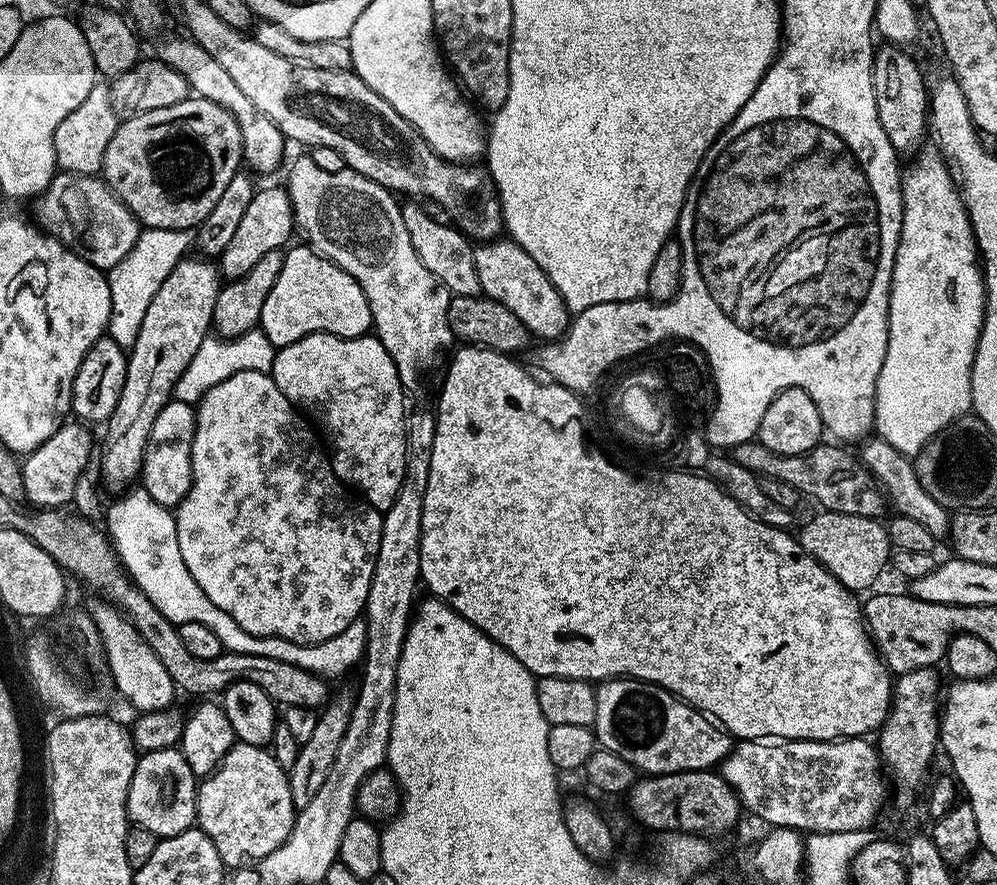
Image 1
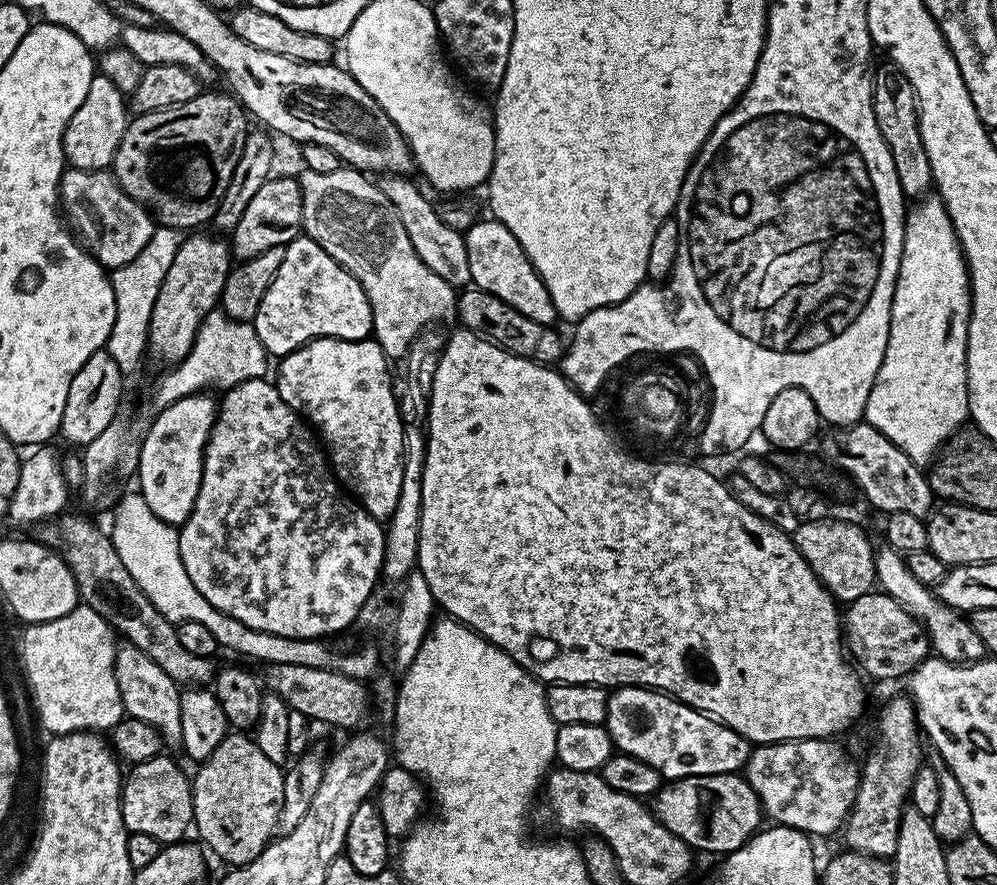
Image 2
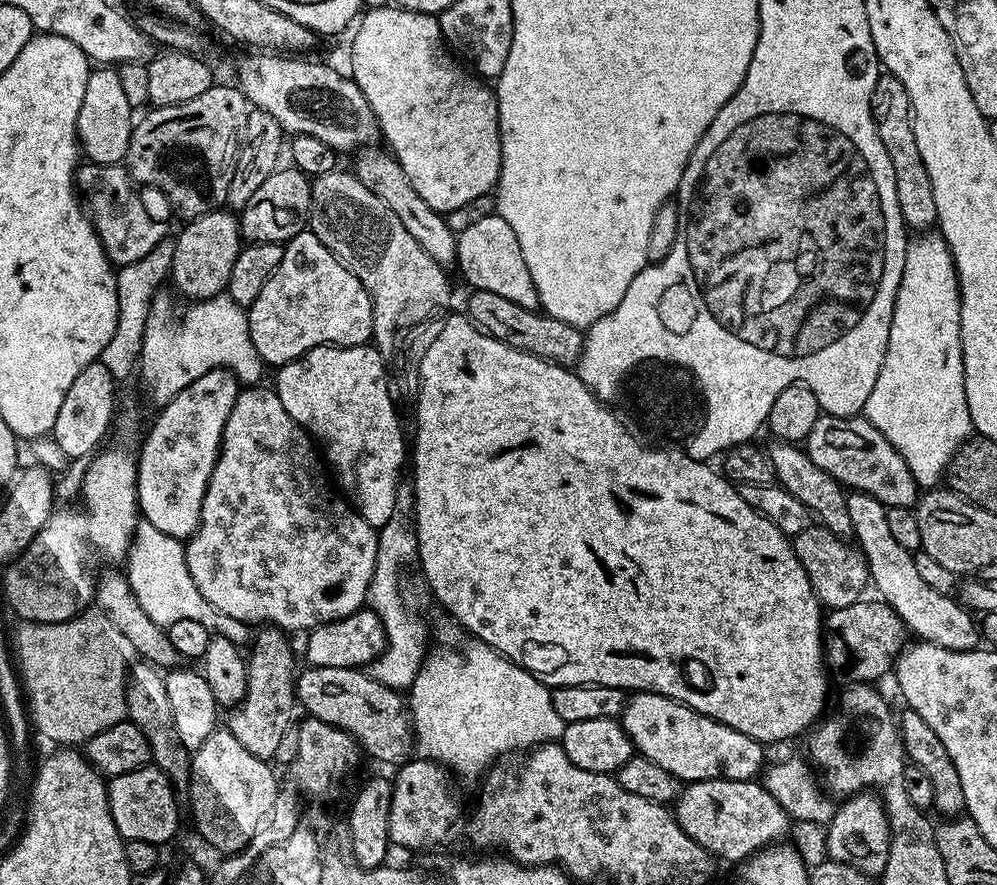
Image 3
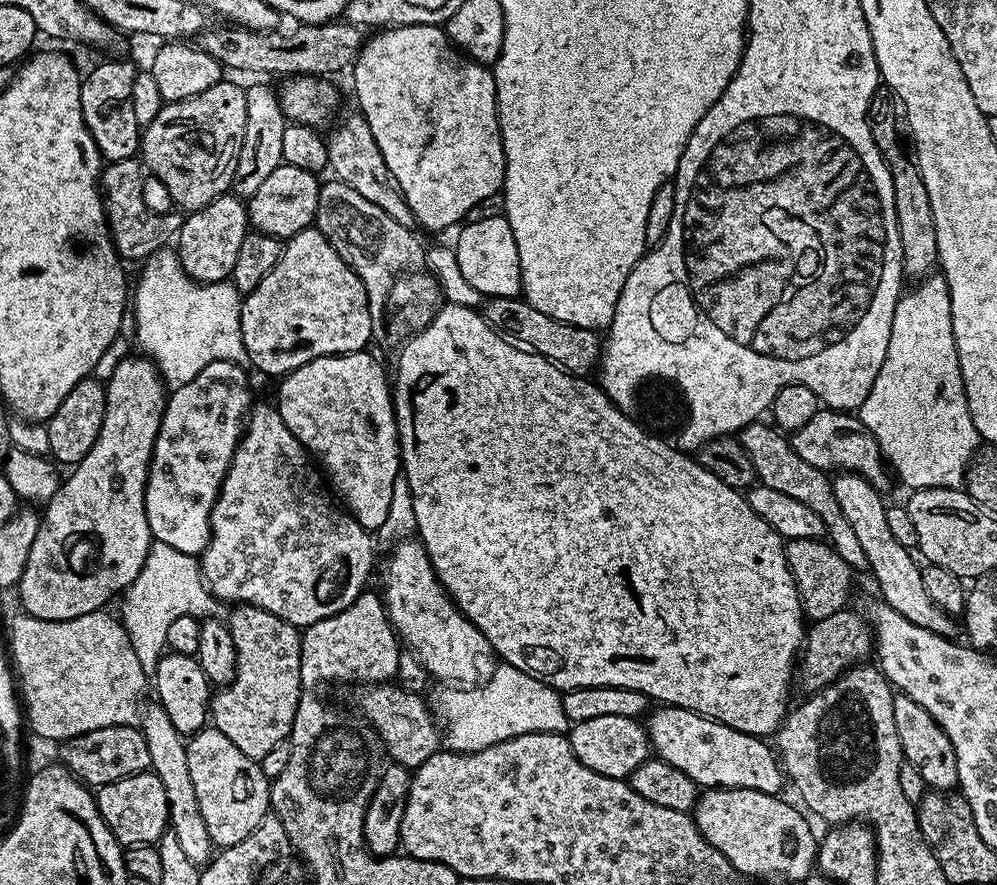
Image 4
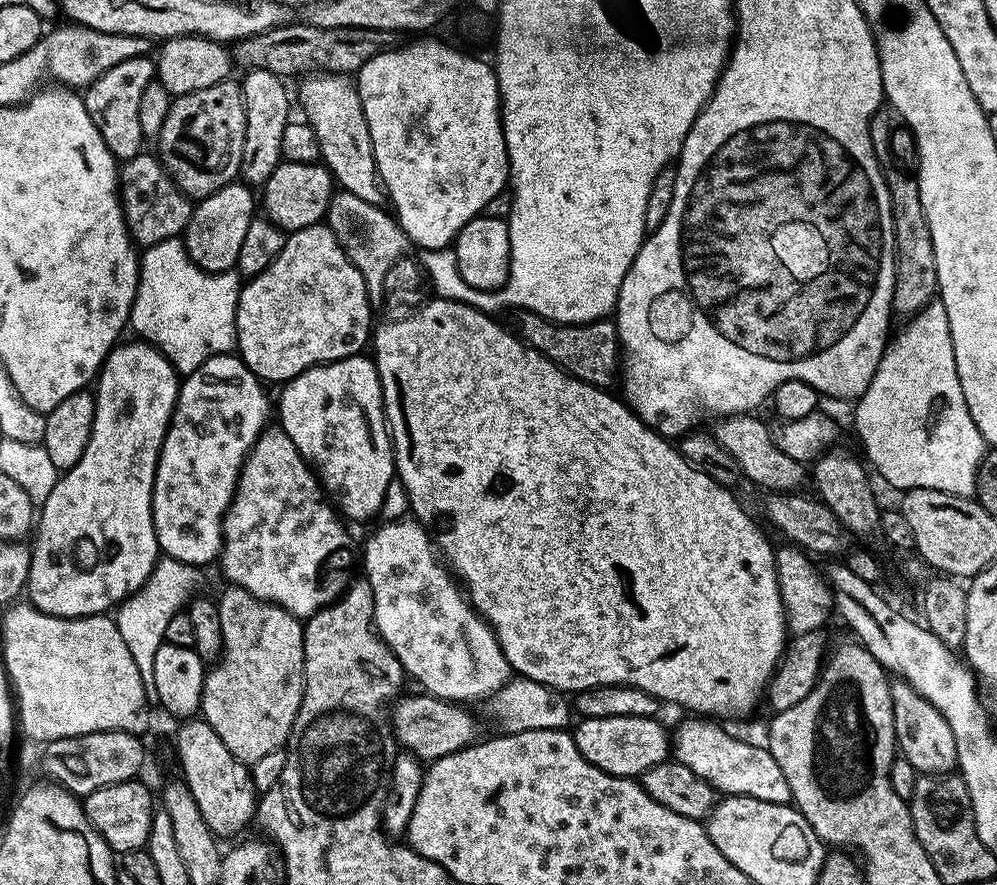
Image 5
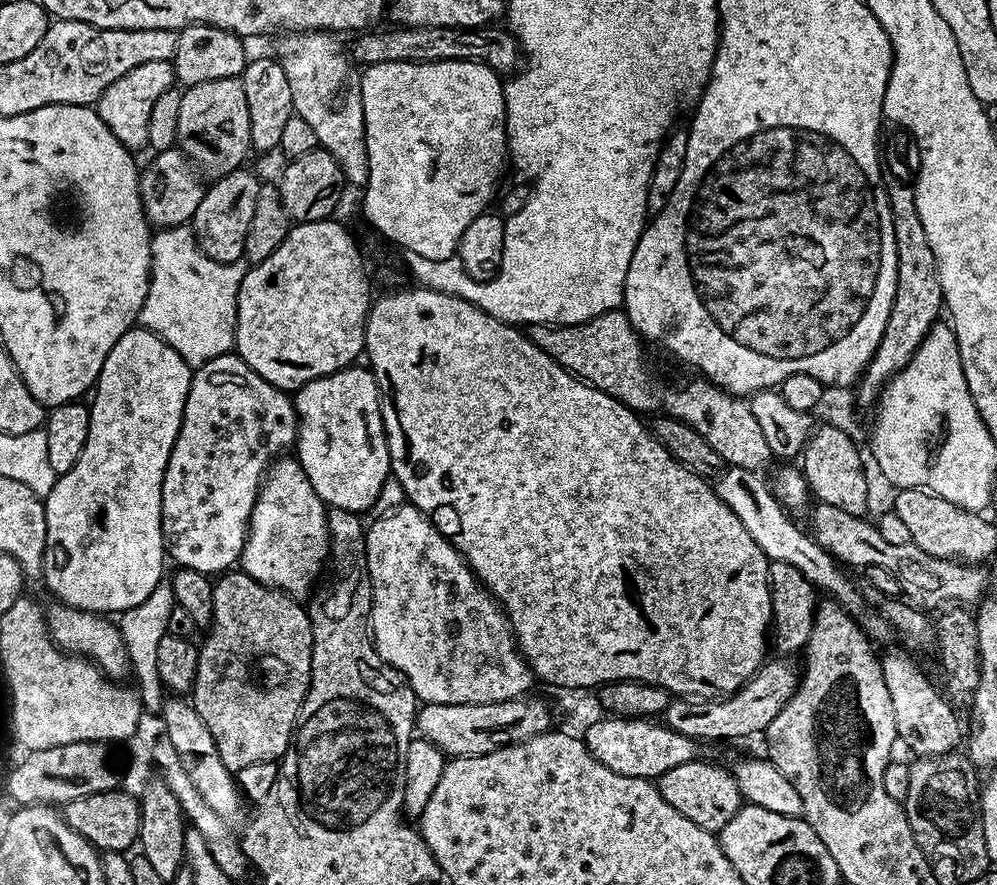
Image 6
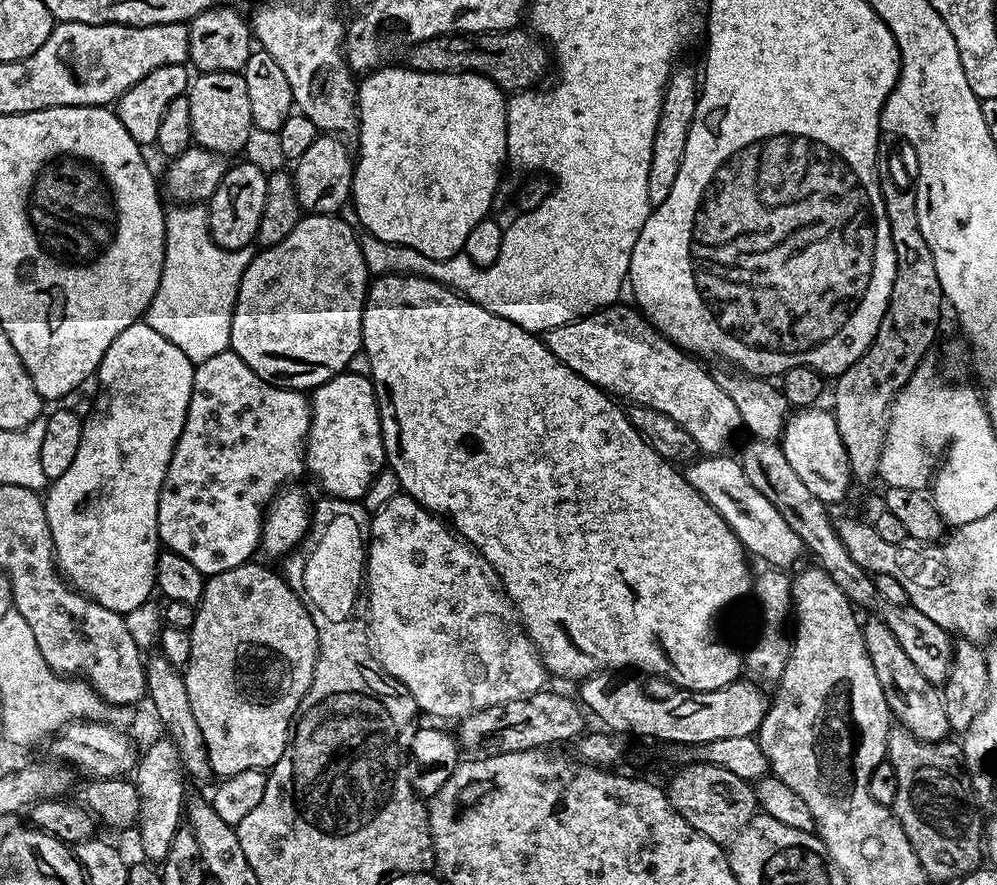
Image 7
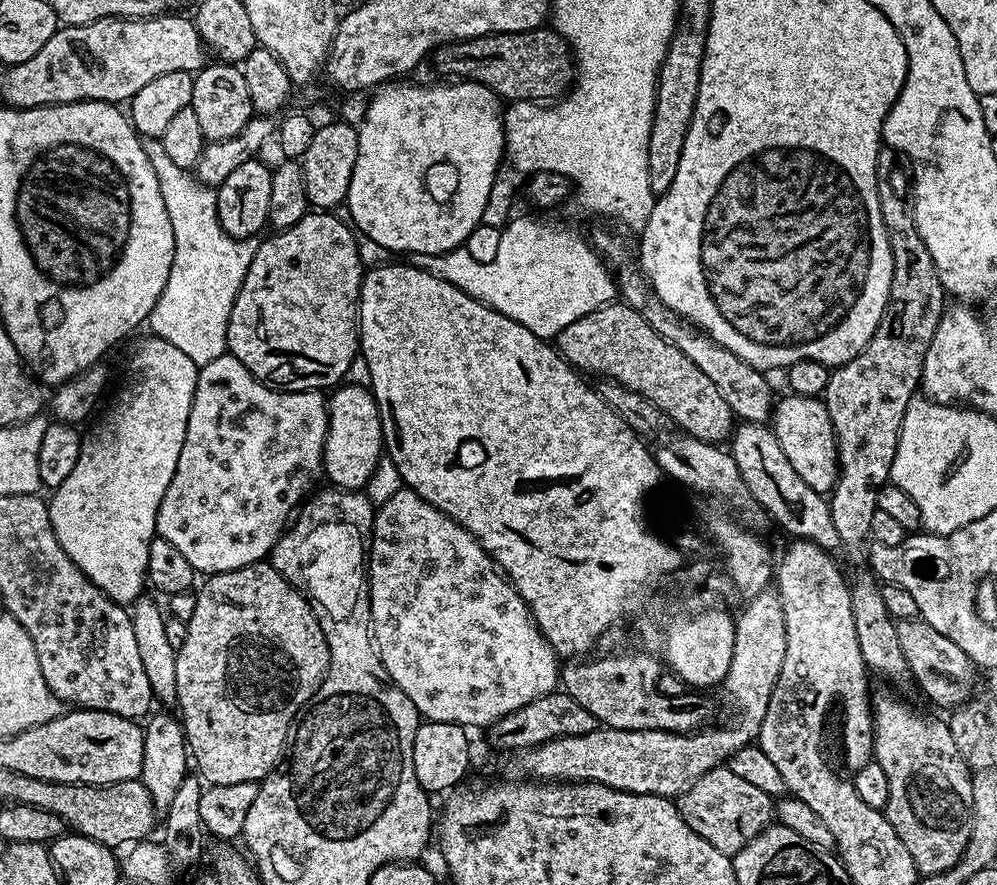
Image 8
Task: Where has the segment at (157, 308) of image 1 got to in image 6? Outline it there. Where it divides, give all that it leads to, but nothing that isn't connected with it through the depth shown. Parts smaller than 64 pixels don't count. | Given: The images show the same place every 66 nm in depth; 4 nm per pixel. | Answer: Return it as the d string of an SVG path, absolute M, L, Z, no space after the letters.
M241 166L233 170L230 174L213 179L204 189L204 197L190 221L190 227L196 234L196 241L201 250L214 262L234 262L244 255L246 246L246 233L250 231L250 222L254 218L254 205L258 202L258 190L262 183L252 172L247 172L247 167Z

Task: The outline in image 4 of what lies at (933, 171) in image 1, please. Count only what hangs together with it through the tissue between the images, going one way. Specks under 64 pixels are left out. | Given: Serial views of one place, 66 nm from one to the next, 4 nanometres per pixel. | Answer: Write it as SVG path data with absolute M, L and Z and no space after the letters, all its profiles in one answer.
M940 274L924 277L913 288L916 288L913 292L905 291L896 304L886 362L882 362L882 370L878 370L878 378L874 378L874 386L870 386L870 394L866 394L866 402L859 408L858 415L866 430L874 434L880 453L890 465L895 479L897 476L908 490L960 488L964 483L964 470L976 453L981 438L970 418L962 370L958 366L950 290Z

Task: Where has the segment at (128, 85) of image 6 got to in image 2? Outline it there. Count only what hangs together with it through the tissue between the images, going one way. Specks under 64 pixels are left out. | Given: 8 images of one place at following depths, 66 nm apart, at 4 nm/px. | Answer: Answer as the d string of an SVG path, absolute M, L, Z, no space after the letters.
M99 74L93 76L86 99L78 110L74 110L74 118L70 118L64 131L65 161L78 170L102 172L111 169L112 159L122 142L122 134L128 129L129 119L130 108L125 93L120 92L110 78Z

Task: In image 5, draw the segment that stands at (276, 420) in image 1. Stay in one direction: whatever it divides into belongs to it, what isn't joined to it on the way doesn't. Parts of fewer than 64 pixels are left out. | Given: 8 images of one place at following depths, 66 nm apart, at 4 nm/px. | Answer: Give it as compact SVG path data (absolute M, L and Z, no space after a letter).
M269 426L260 433L255 446L244 459L236 493L224 515L218 565L229 585L250 590L250 594L282 606L282 610L290 614L307 618L339 600L353 583L352 567L355 564L357 567L358 556L352 553L352 536L347 526L326 495L315 471L302 458L298 446L290 442L283 428Z

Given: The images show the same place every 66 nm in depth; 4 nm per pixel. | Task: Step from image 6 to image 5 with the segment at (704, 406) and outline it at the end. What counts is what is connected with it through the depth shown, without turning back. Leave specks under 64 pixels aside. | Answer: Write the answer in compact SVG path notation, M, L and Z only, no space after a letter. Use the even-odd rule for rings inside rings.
M512 310L507 316L507 327L519 340L542 353L548 360L553 360L572 376L603 389L609 387L608 383L615 376L617 379L622 353L616 325L611 319L593 320L591 324L555 324L553 320L547 320L533 312ZM745 414L742 416L726 416L715 421L714 435L716 440L730 454L737 469L748 480L753 480L760 488L769 488L769 493L796 492L806 484L806 468L803 463L790 454L782 454L772 437L771 427L759 420L759 415Z

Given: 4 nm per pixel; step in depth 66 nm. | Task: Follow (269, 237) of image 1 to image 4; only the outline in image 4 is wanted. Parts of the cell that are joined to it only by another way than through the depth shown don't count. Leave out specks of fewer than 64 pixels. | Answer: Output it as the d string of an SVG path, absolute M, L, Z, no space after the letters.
M281 162L281 164L267 176L266 182L262 182L262 186L258 186L258 190L254 190L254 194L247 197L246 207L248 209L249 225L251 225L255 231L266 234L267 236L291 238L291 236L298 234L315 221L316 211L318 210L320 186L321 181L318 179L317 173L307 172L294 165Z

